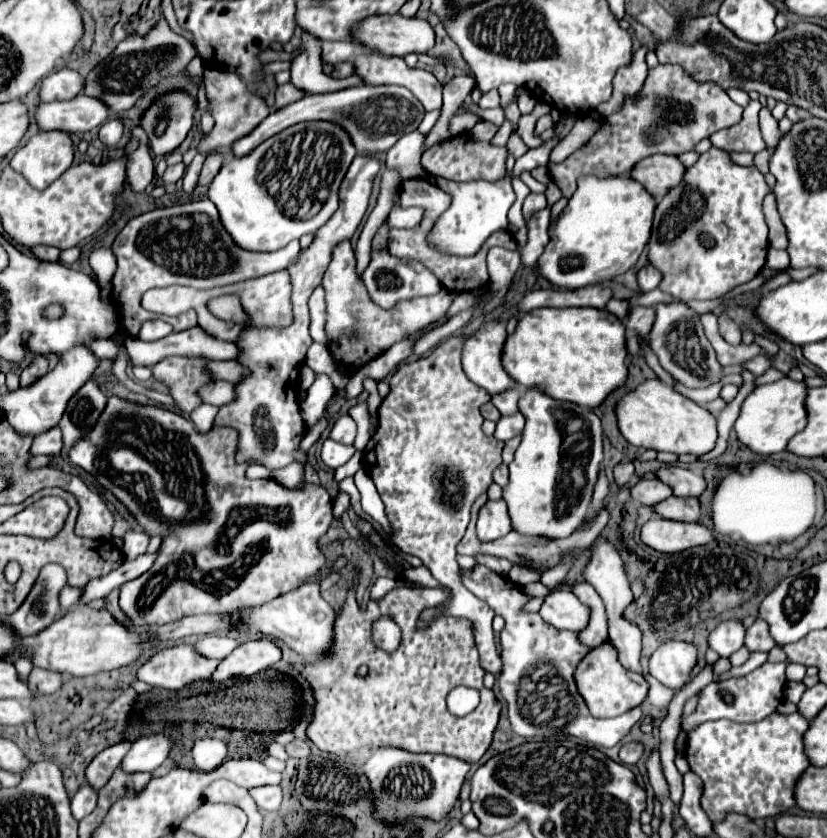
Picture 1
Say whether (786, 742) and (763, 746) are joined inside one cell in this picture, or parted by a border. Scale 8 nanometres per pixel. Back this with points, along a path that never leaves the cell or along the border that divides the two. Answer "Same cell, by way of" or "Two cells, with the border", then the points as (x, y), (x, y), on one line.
Same cell, by way of (775, 744)

